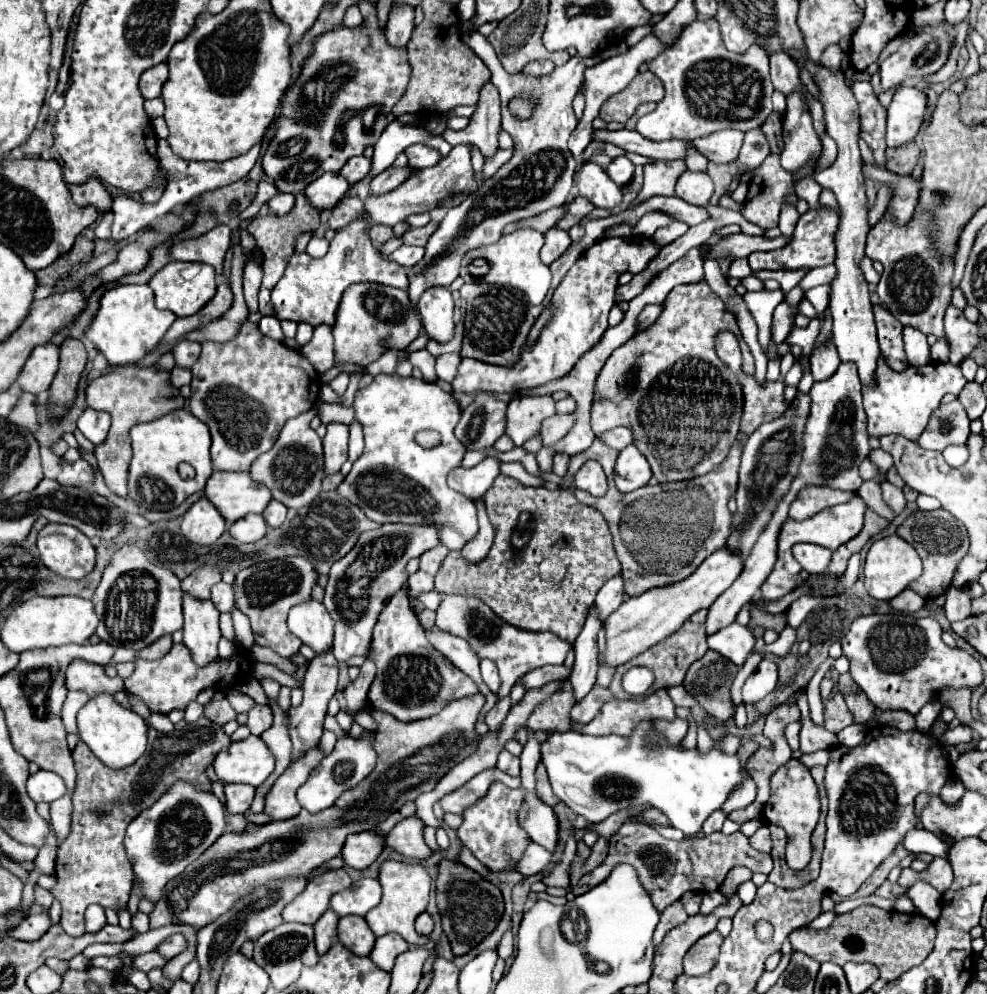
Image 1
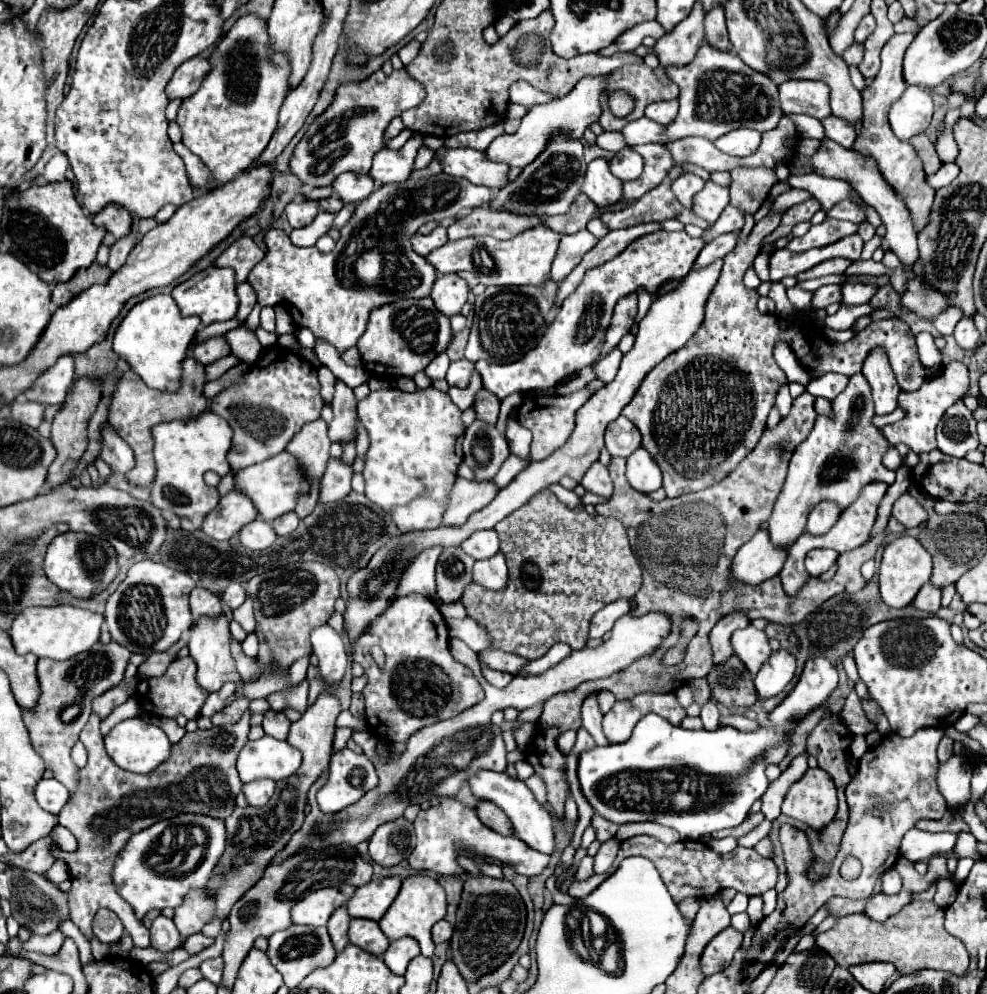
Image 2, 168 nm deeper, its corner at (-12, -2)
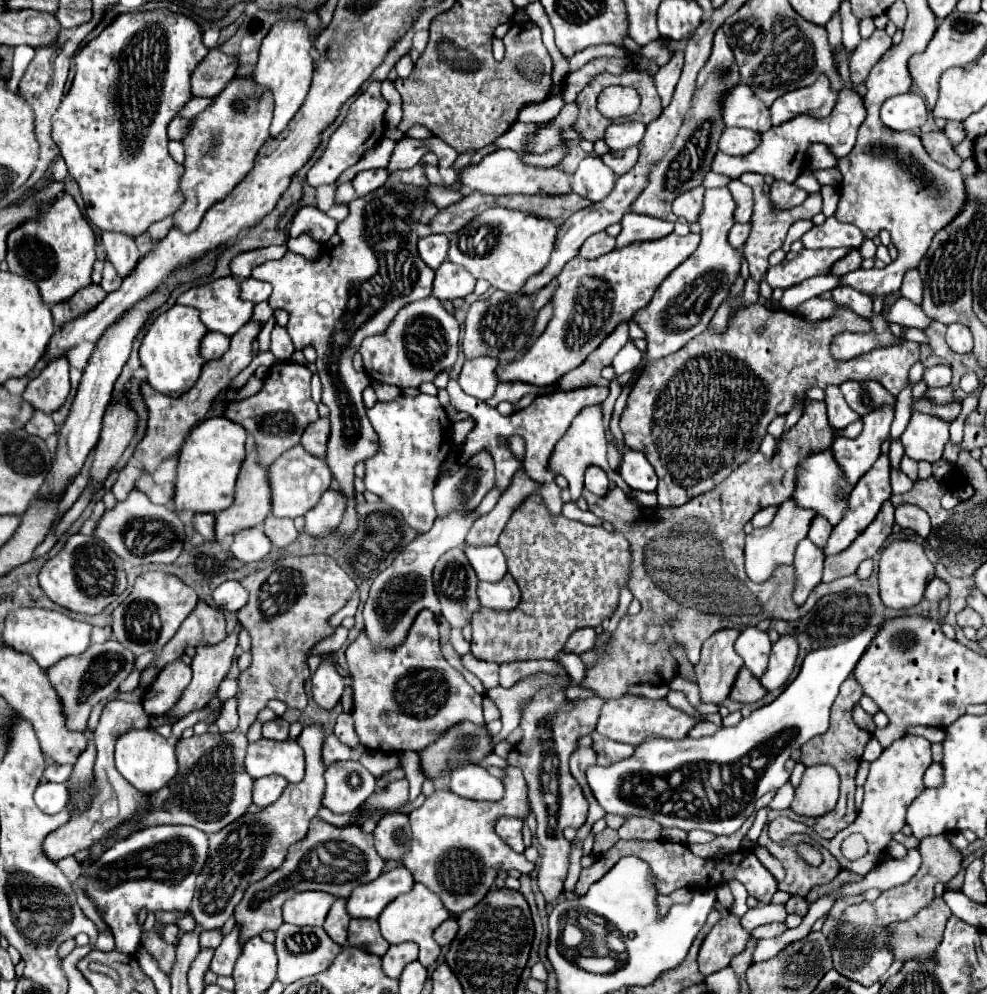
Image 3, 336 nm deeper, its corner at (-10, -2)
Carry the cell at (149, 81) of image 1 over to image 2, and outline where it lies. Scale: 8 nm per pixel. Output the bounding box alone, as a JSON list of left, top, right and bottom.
[166,56,210,100]

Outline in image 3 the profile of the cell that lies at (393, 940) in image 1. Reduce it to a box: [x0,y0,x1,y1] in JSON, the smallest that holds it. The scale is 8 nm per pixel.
[382,942,418,978]

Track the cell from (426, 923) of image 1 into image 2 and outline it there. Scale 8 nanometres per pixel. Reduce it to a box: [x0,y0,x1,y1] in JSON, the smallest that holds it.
[432,920,454,944]

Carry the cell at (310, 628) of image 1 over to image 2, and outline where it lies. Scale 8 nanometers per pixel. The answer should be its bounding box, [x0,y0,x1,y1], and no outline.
[312,624,348,686]

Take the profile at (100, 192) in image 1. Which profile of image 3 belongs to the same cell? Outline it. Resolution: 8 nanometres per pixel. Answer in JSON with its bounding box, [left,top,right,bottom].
[100,232,140,278]

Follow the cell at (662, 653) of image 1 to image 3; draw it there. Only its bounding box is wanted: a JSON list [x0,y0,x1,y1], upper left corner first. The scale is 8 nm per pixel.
[580,400,858,700]

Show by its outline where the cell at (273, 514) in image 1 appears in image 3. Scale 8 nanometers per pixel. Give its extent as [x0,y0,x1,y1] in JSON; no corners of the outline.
[264,516,298,548]

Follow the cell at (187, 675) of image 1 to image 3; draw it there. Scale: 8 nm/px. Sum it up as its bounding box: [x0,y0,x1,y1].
[142,660,192,716]

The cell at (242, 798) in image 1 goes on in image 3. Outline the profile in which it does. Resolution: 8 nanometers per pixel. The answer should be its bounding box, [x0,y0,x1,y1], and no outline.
[252,776,288,808]

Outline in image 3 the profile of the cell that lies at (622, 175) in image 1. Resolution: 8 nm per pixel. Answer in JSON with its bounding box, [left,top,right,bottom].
[602,146,638,176]

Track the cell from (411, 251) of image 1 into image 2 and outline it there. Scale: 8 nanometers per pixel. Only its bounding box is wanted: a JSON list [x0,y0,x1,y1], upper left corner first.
[426,224,560,286]

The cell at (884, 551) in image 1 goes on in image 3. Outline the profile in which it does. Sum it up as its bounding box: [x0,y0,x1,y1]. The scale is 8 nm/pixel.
[878,540,934,608]

